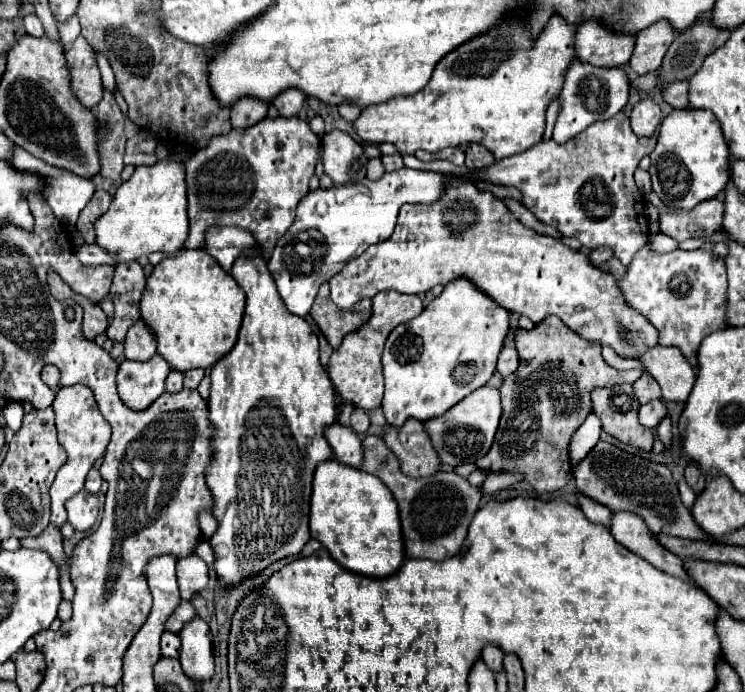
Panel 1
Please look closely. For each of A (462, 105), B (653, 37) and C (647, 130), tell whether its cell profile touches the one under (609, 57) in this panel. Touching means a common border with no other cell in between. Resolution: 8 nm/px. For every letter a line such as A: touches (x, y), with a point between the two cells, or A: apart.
A: touches (574, 41)
B: touches (633, 48)
C: apart

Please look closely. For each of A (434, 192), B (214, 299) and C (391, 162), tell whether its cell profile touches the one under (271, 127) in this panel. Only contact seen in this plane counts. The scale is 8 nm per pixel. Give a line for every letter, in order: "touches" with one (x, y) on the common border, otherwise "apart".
A: touches (289, 227)
B: touches (192, 249)
C: apart

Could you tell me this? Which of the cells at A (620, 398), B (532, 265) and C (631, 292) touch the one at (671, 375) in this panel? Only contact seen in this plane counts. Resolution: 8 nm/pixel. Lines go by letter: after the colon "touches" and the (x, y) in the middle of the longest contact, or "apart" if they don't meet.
A: apart
B: touches (645, 350)
C: touches (681, 354)

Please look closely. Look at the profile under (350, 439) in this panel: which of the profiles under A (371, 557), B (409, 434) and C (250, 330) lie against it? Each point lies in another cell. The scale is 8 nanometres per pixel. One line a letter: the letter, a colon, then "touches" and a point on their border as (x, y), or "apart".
A: touches (346, 464)
B: apart
C: touches (327, 439)

